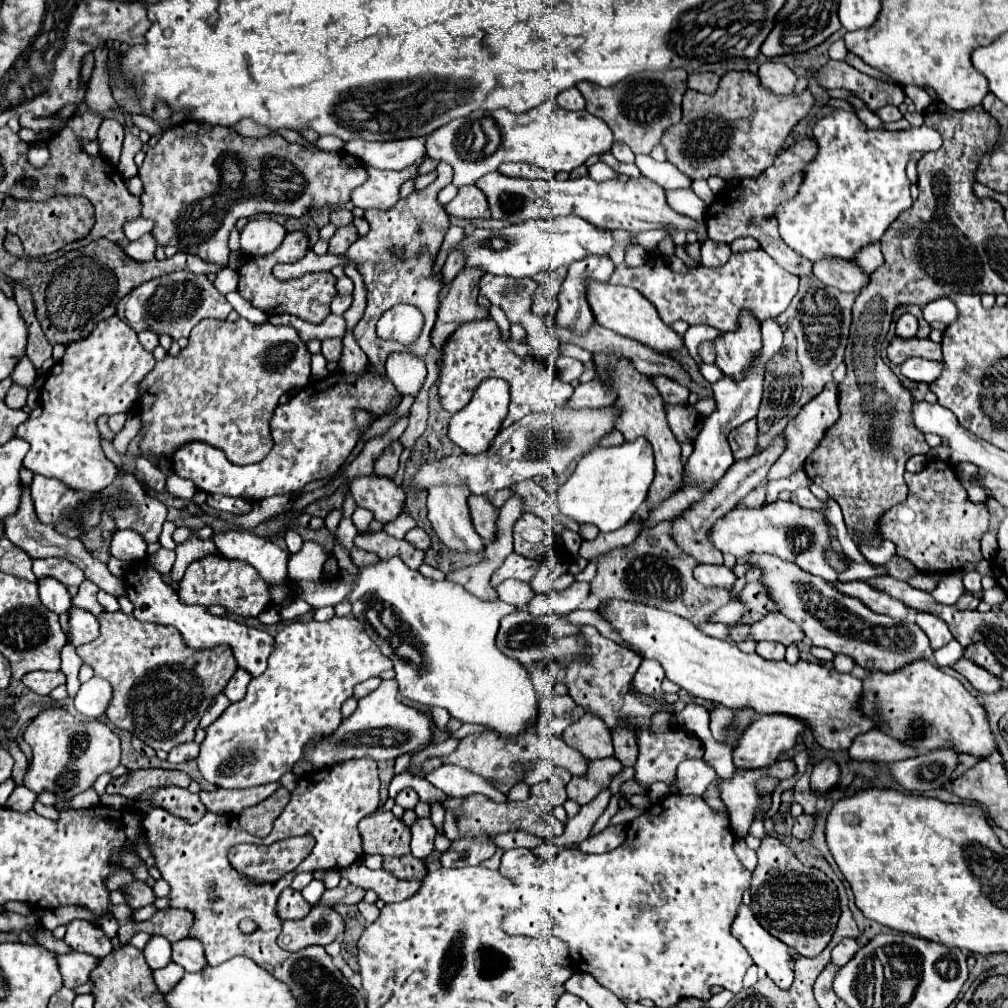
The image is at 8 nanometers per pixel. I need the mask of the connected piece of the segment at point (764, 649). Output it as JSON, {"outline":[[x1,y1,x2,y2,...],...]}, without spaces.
{"outline":[[759,641,757,643,757,653,759,653,759,657,763,657,767,661,781,661,785,657,785,647,781,643]]}

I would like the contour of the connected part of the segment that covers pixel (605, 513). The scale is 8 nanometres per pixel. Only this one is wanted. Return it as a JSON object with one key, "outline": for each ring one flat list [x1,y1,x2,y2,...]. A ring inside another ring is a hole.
{"outline":[[637,439,633,443,623,443,621,447,609,447,609,449,595,447,577,463,571,477,555,491,555,501,559,505,559,511,579,525,589,523,603,533,615,531,623,527,625,523,629,523,629,519,635,515,639,505,647,499,649,485,653,483,653,467,655,467,653,451,645,439]]}

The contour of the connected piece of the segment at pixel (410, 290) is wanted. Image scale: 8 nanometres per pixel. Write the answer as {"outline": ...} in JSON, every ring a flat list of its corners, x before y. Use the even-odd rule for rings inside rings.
{"outline":[[439,163,437,167,437,179,425,189,425,191,413,191,409,197,397,201,391,209,365,209,365,221,369,223,369,233,361,239,357,239,349,251,347,251,347,261,353,261,361,275,365,277,365,285,369,287,369,297,367,297,367,309,361,317,361,321,355,325,353,333,365,355,369,357,371,365,377,369,375,374,385,375,385,362,389,353,408,352,413,355,421,355,425,361,435,359,435,349,431,343,431,329,437,319,437,307,439,307,439,293,443,291,443,281,441,275,433,277,433,259,437,257,443,237,449,229,449,215,445,213,443,205,437,201,437,193,451,183,453,179,453,169,449,163],[389,247,403,247,407,257,405,259,395,259,387,249],[397,304,415,305,421,309,424,325,421,335,413,343,405,346,403,343,387,342,379,339,375,333,375,325,379,317]]}

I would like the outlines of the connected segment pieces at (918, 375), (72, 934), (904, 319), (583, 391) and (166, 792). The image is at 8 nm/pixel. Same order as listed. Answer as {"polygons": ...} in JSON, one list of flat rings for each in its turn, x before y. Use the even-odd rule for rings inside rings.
{"polygons":[[[913,357,901,365,901,375,915,383,931,383,933,379,937,379,941,375,941,365,927,361,927,359]],[[71,921,67,925,67,935,63,939,71,949,95,955,99,959,107,957,113,951,111,939,103,933,101,927,89,923,89,921]],[[909,313,901,315,897,321,897,335,903,339,909,339,909,337,915,337,915,333,917,333,917,317]],[[595,375,593,381,575,387,575,393,569,401,569,407,575,407,575,409,581,409,581,407,609,407,609,405,615,403,615,399,617,399,615,391,605,387,603,381,599,379,599,375]],[[159,787,143,797,147,797,153,807,165,809,167,813,171,813,179,819,187,819,187,823,197,823,207,813,203,803,199,801,199,795,191,793,189,789]]]}

